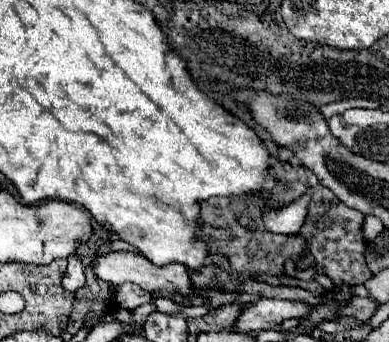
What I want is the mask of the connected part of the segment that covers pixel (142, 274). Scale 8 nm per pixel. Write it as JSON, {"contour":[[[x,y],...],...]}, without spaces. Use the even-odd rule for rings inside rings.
{"contour":[[[122,251],[122,253],[96,253],[92,265],[94,265],[94,273],[100,279],[112,283],[112,285],[122,285],[122,283],[130,281],[130,283],[136,283],[144,291],[150,291],[150,293],[158,291],[158,289],[164,289],[164,291],[172,291],[172,293],[180,293],[180,295],[194,295],[192,289],[190,289],[188,271],[180,263],[170,263],[170,265],[158,267],[152,261],[148,261],[144,255],[140,255],[140,253]]]}

